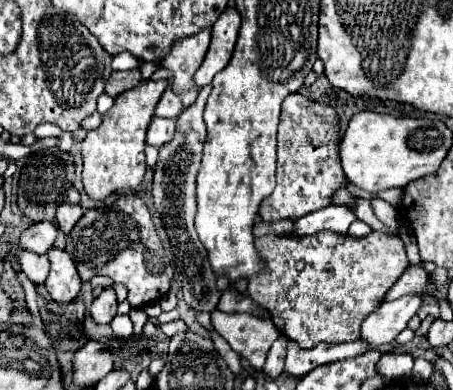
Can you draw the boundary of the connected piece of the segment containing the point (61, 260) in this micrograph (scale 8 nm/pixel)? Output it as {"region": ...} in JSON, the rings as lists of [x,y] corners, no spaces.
{"region":[[[56,245],[50,247],[46,251],[48,259],[50,259],[50,273],[46,279],[46,289],[50,293],[50,297],[56,303],[70,303],[76,299],[76,295],[80,293],[80,275],[76,271],[76,265],[72,261],[72,257],[64,251],[58,249]]]}

